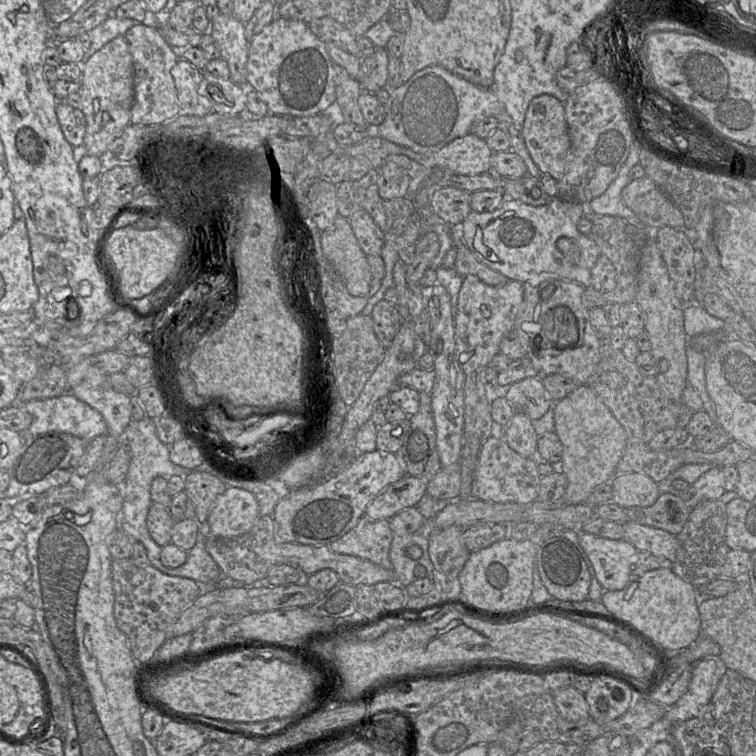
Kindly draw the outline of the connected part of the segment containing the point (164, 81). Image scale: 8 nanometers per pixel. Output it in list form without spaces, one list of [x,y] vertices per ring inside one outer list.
[[[136,24],[124,37],[129,45],[134,68],[134,102],[130,124],[161,125],[180,115],[180,104],[171,69],[181,58],[182,50],[173,49],[155,27]]]

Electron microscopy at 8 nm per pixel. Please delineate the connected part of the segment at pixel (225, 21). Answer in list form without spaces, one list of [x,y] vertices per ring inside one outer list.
[[[220,13],[211,22],[209,33],[219,48],[220,57],[228,64],[230,79],[238,85],[244,85],[247,78],[248,58],[244,23],[233,14]]]

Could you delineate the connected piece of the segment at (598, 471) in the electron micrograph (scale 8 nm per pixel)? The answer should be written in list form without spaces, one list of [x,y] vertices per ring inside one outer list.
[[[579,385],[555,403],[554,432],[563,445],[563,454],[559,463],[552,464],[553,471],[561,471],[567,478],[562,502],[569,505],[585,503],[598,485],[611,482],[616,475],[616,467],[627,443],[625,429],[592,387]]]

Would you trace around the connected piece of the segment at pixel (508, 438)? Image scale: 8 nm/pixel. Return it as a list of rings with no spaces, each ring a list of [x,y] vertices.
[[[516,411],[505,427],[505,441],[521,456],[532,457],[537,451],[538,443],[533,421],[523,412]]]

